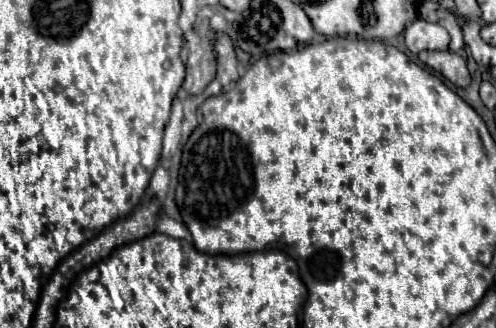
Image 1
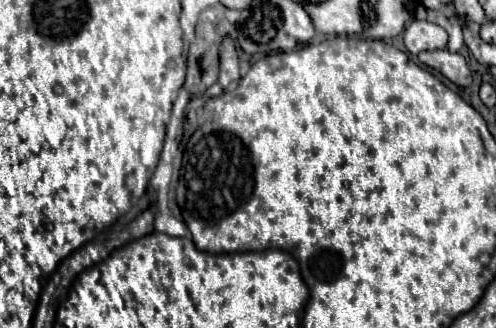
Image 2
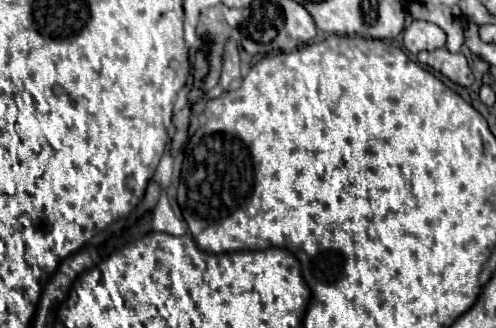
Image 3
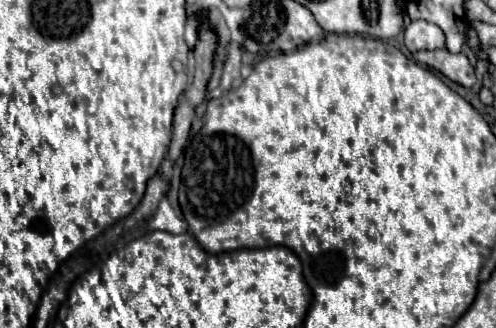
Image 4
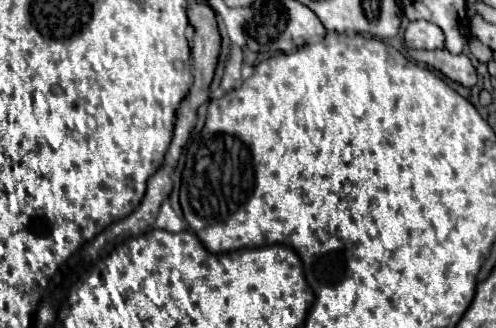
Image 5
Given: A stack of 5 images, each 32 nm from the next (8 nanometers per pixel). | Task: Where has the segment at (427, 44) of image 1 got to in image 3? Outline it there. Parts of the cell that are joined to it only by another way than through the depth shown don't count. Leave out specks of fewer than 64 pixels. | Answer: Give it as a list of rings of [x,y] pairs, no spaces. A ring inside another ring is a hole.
[[[412,20],[412,24],[404,30],[404,46],[418,54],[422,50],[436,50],[444,48],[446,34],[440,26],[426,22],[426,20]]]

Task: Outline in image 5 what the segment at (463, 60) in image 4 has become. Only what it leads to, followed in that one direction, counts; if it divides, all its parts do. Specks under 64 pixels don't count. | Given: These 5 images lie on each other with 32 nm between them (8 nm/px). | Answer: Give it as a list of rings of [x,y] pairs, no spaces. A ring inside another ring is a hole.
[[[446,48],[440,50],[416,50],[410,52],[410,56],[416,62],[424,62],[430,68],[440,70],[444,76],[448,76],[450,80],[462,84],[462,86],[474,86],[478,82],[476,76],[476,68],[472,66],[470,58],[466,54],[450,54]]]

